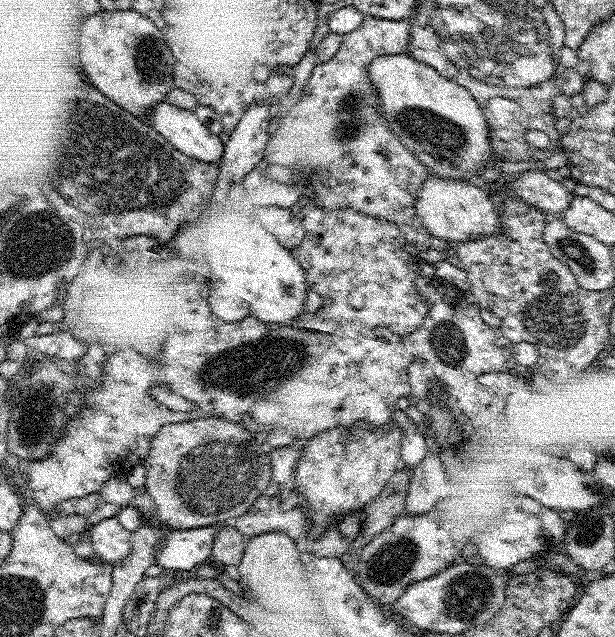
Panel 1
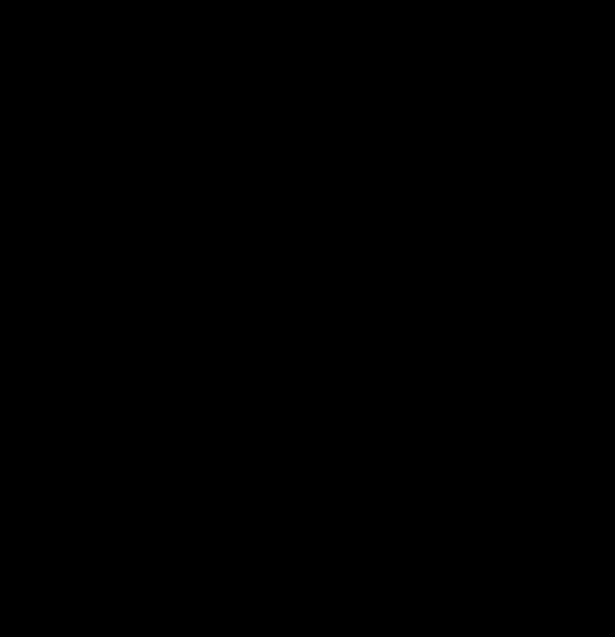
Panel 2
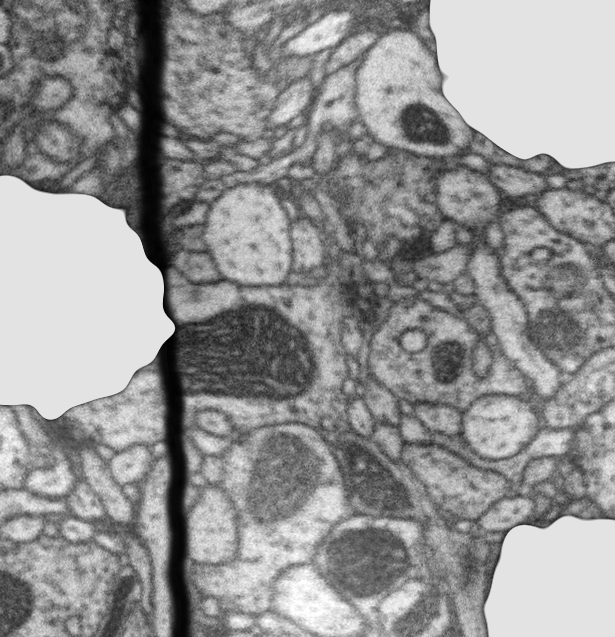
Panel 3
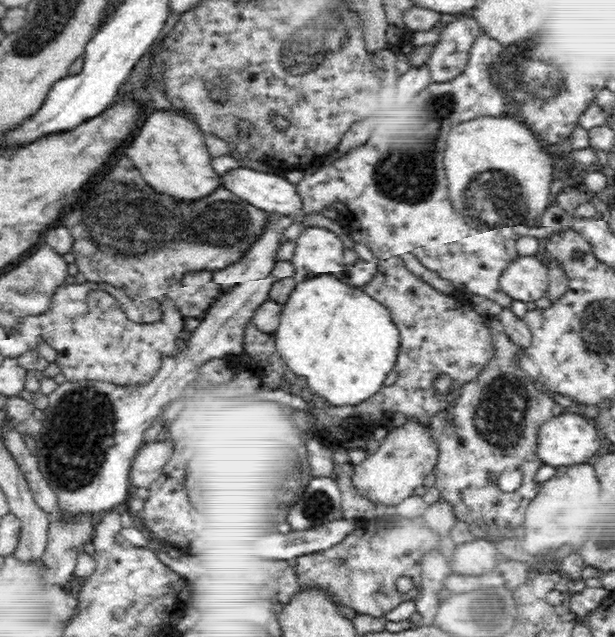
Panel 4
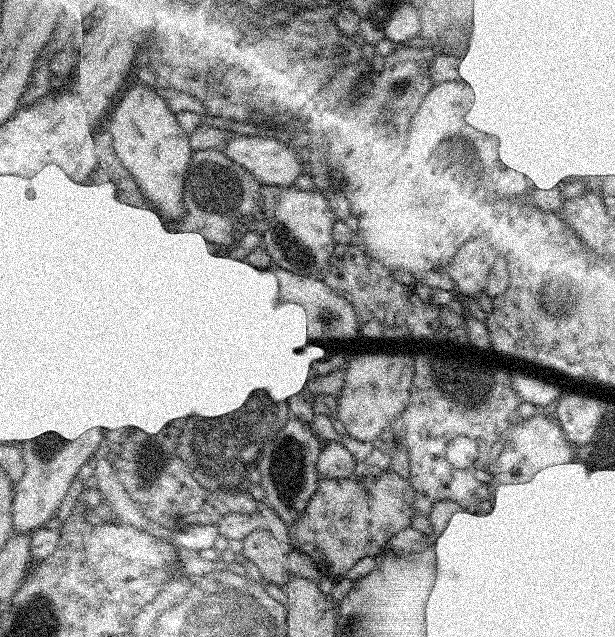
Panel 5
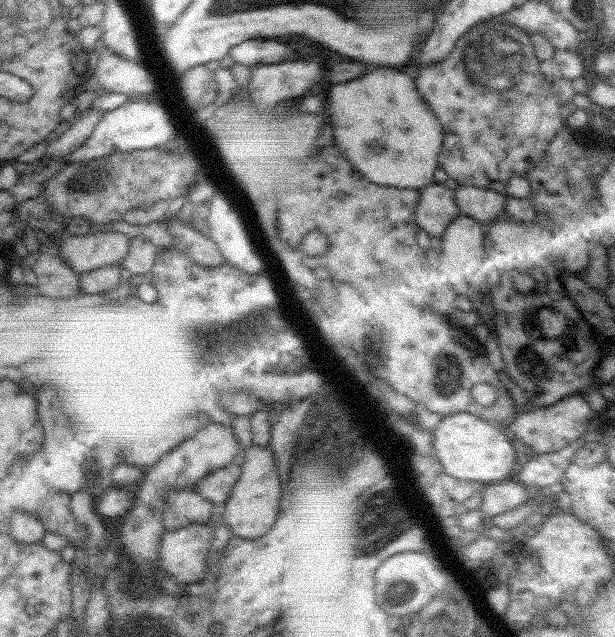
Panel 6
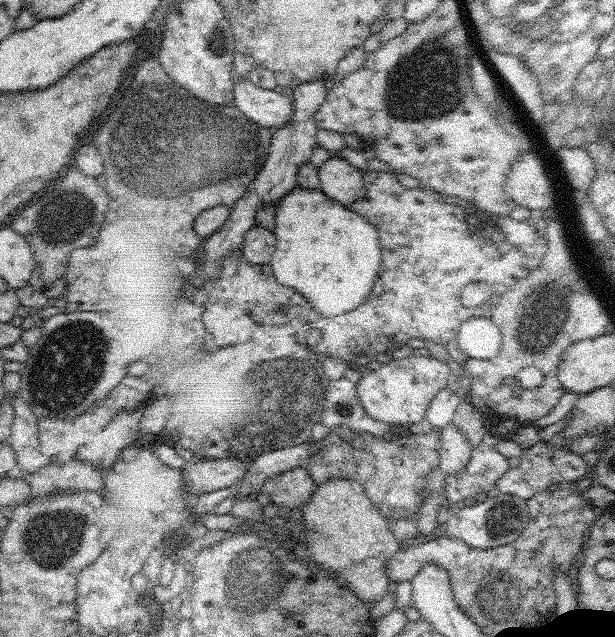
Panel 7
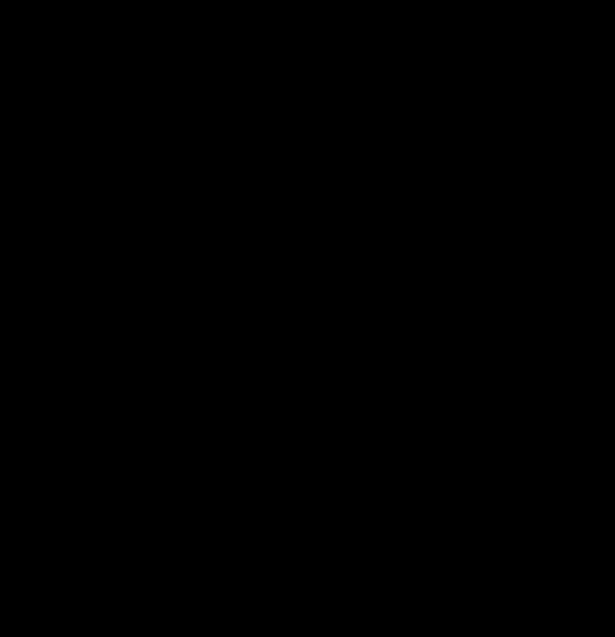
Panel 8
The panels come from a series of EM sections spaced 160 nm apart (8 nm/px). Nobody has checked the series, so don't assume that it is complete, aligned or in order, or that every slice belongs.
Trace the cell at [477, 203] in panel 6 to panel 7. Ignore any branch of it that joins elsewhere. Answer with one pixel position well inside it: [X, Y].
[575, 167]

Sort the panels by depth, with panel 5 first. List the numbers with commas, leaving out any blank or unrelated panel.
5, 4, 7, 1, 3, 6

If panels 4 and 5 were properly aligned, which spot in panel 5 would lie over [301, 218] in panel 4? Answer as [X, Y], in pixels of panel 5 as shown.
[282, 186]

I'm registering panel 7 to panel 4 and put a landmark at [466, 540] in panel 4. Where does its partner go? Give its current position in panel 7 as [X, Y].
[487, 452]

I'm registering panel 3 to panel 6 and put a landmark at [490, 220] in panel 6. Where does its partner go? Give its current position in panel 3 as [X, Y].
[523, 189]

